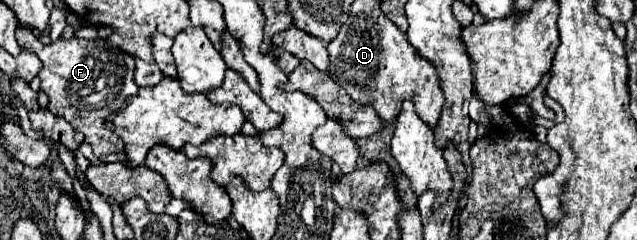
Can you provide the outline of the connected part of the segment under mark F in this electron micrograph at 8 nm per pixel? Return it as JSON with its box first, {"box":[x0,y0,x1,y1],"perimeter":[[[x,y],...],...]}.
{"box":[16,27,136,157],"perimeter":[[[28,27],[16,29],[18,45],[38,55],[44,63],[40,71],[40,87],[50,99],[50,111],[64,117],[76,131],[84,135],[84,141],[92,145],[96,157],[122,151],[122,141],[106,129],[106,117],[118,111],[130,95],[136,95],[134,83],[134,57],[126,51],[86,39],[58,39],[50,45],[42,45]]]}

